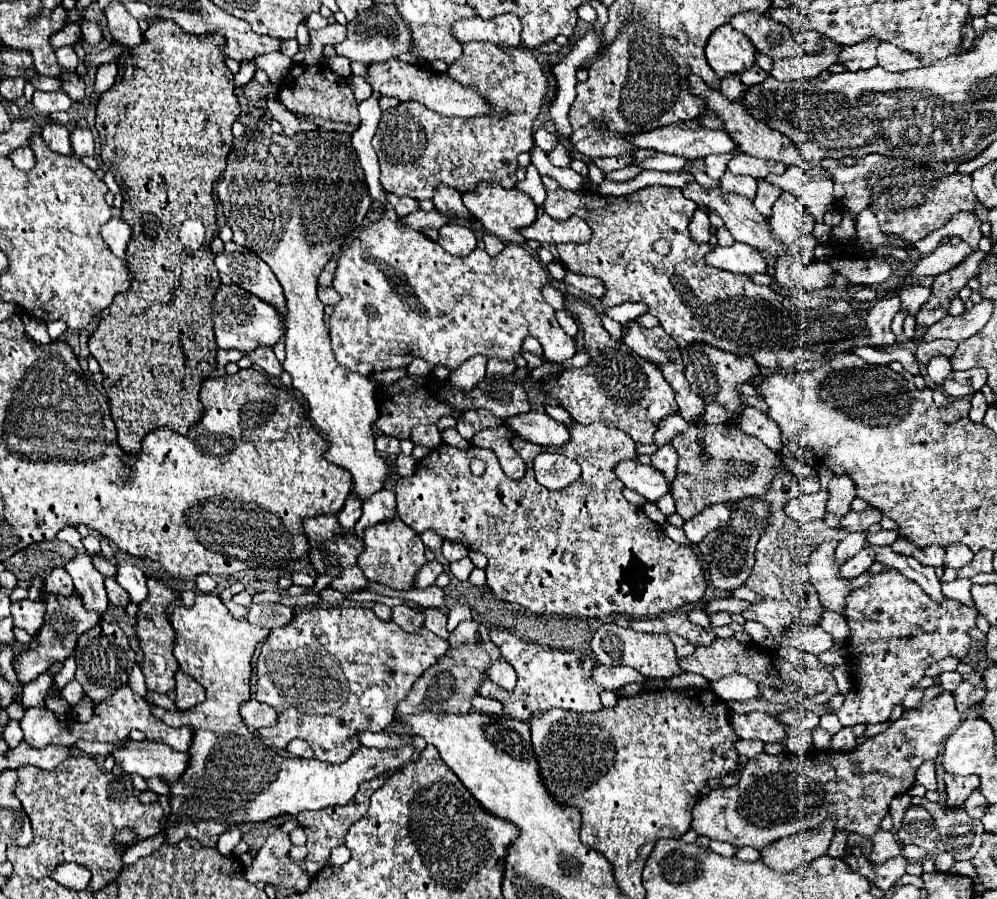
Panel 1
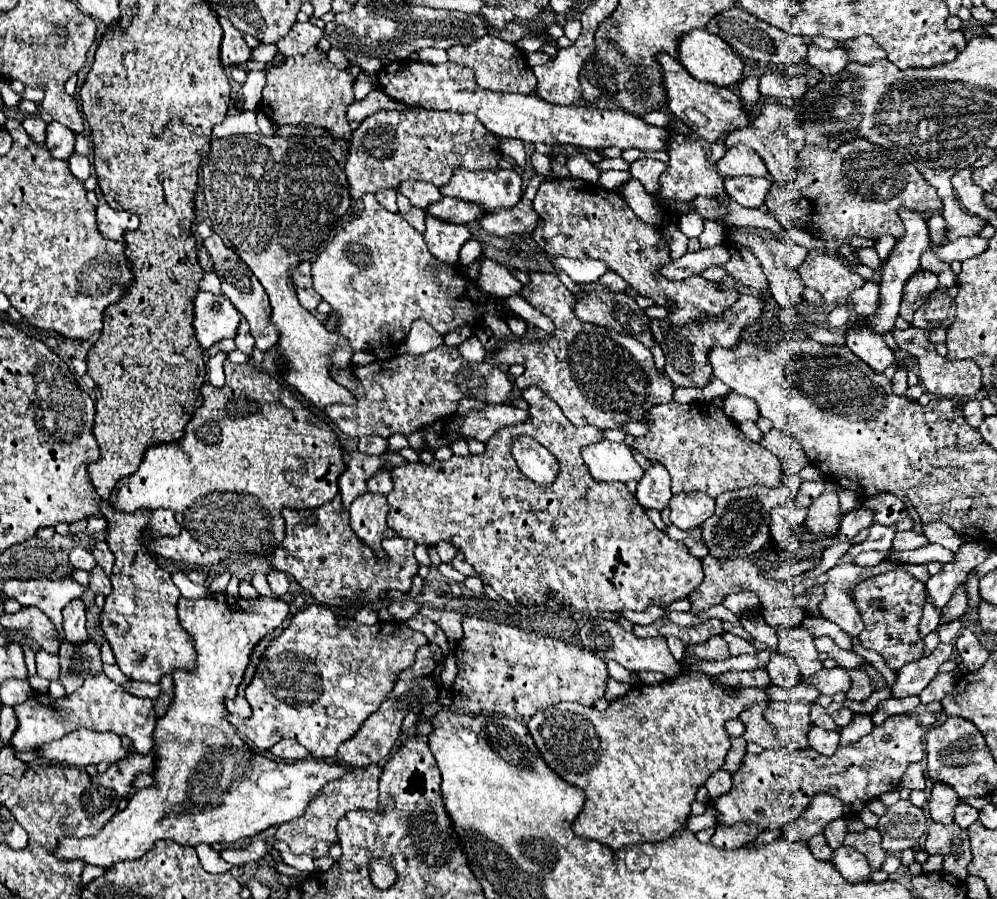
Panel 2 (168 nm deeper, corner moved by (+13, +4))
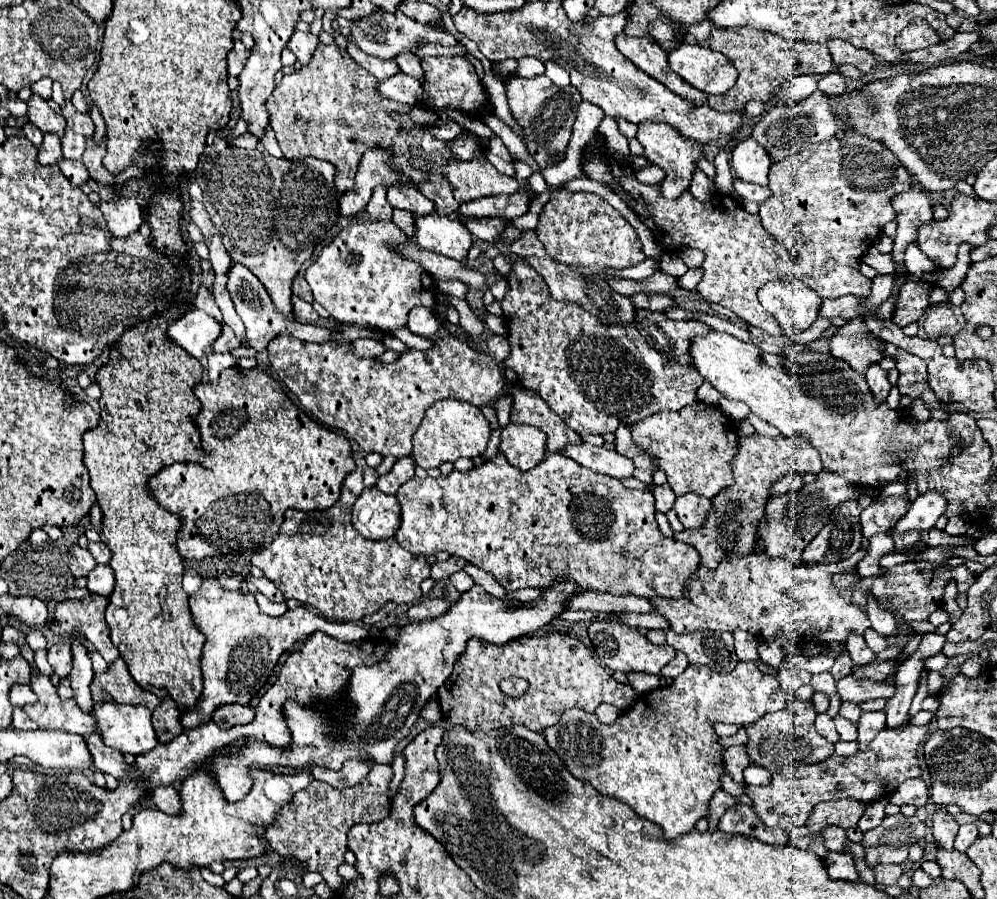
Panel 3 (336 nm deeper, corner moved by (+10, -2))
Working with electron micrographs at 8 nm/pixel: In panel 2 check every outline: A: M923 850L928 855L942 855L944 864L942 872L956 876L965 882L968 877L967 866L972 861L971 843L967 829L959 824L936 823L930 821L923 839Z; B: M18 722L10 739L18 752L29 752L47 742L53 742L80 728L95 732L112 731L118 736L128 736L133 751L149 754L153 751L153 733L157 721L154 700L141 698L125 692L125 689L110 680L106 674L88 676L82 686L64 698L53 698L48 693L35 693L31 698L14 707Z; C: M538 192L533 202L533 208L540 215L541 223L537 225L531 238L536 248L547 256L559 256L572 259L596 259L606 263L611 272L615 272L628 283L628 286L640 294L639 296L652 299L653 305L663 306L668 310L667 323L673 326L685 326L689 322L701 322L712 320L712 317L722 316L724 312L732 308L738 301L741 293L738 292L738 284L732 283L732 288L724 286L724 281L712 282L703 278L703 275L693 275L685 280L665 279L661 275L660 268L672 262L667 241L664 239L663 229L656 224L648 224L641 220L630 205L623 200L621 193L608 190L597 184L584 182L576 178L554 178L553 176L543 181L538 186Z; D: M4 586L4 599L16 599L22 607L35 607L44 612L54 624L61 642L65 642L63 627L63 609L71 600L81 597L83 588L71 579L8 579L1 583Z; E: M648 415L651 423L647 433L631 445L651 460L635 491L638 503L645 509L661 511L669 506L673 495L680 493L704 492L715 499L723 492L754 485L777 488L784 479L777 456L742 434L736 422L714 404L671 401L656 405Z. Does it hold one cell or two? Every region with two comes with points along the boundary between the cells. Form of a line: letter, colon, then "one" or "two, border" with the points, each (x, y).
A: one
B: one
C: one
D: one
E: two, border (651, 460), (654, 459), (664, 466), (670, 476), (670, 491), (673, 494)

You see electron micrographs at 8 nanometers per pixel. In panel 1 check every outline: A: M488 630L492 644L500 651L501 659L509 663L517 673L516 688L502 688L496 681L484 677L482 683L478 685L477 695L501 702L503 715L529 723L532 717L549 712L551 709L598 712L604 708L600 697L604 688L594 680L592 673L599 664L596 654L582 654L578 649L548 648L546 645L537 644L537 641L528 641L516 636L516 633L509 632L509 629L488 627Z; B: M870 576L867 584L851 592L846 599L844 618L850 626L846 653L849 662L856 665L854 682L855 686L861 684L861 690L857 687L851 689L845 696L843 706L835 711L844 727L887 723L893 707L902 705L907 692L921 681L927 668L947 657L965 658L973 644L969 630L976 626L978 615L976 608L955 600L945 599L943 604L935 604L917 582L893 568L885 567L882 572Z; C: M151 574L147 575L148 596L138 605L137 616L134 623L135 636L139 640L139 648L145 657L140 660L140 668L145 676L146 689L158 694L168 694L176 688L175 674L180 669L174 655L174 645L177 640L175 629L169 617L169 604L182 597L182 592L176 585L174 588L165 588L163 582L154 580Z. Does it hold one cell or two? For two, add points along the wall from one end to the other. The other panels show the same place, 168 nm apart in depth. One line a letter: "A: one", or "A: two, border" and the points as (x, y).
A: one
B: one
C: one

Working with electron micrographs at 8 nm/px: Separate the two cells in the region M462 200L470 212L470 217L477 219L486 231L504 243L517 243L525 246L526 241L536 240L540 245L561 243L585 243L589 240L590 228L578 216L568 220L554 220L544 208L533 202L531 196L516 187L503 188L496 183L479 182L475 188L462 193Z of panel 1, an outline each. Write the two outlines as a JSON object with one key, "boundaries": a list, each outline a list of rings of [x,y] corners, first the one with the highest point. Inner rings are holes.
{"boundaries":[[[[479,182],[475,188],[462,193],[462,200],[470,212],[470,217],[477,219],[488,233],[498,236],[504,243],[517,243],[525,246],[525,237],[518,234],[518,231],[533,224],[539,209],[531,196],[516,187],[503,188],[496,183]]],[[[539,206],[537,218],[533,224],[518,231],[525,241],[536,240],[540,245],[561,243],[585,243],[589,240],[590,228],[578,216],[570,216],[568,220],[554,220],[544,208]]]]}

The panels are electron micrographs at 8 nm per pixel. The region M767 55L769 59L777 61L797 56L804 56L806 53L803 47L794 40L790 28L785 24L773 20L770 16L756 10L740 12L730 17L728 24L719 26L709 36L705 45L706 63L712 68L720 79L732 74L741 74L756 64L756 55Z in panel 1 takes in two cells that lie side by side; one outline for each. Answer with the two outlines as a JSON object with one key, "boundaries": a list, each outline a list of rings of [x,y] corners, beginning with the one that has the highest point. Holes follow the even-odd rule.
{"boundaries":[[[[756,10],[740,12],[730,17],[728,24],[750,40],[757,54],[767,55],[773,61],[806,54],[794,40],[790,28],[765,13]]],[[[730,24],[713,31],[705,45],[706,63],[720,79],[749,70],[756,64],[756,55],[750,40]]]]}

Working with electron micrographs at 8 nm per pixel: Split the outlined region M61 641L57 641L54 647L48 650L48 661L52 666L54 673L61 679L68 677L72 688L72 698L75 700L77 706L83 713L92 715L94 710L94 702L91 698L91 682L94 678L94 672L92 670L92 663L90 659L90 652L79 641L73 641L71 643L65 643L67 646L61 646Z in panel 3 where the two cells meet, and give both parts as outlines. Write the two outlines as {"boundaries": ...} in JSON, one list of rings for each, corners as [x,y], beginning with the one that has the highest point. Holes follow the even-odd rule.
{"boundaries":[[[[57,641],[54,647],[49,648],[48,661],[54,673],[63,679],[71,675],[73,656],[71,643],[65,643],[67,646],[61,646],[60,642]]],[[[79,641],[71,642],[72,645],[72,672],[69,681],[72,688],[72,698],[83,713],[92,715],[94,702],[91,698],[91,682],[94,678],[90,652]]]]}

